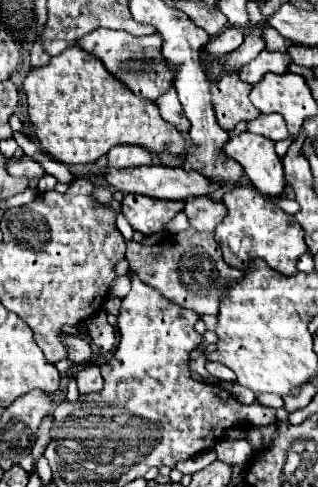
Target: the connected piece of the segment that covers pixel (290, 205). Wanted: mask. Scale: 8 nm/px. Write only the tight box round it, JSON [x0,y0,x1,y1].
[270,196,299,215]

